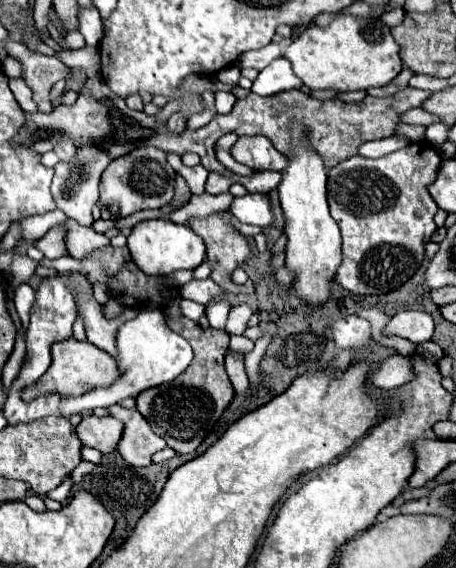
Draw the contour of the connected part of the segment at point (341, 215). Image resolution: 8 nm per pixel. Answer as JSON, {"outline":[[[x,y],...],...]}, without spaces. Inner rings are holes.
{"outline":[[[420,140],[376,160],[352,156],[328,172],[330,214],[342,230],[342,282],[346,286],[358,280],[358,294],[388,294],[400,288],[420,268],[424,260],[424,244],[436,232],[434,216],[438,206],[426,188],[438,176],[440,162],[440,148]]]}

